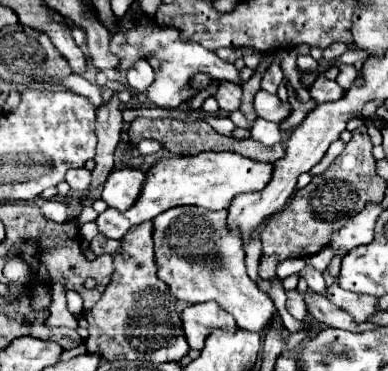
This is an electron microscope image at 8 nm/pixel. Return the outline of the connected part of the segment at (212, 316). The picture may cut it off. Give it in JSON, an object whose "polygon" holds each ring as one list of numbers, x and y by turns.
{"polygon":[[215,302,193,304,187,310,183,310,183,330,187,334,187,342,193,350,203,350,207,336,215,328,229,330,229,332,237,330,237,324,231,318,231,314,227,314]]}

